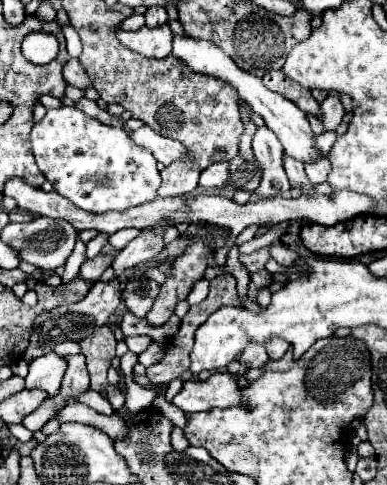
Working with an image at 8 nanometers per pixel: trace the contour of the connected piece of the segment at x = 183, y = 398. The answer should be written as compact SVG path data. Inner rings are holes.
M216 373L206 381L186 381L184 389L172 399L184 413L232 407L240 401L240 387L230 373Z

